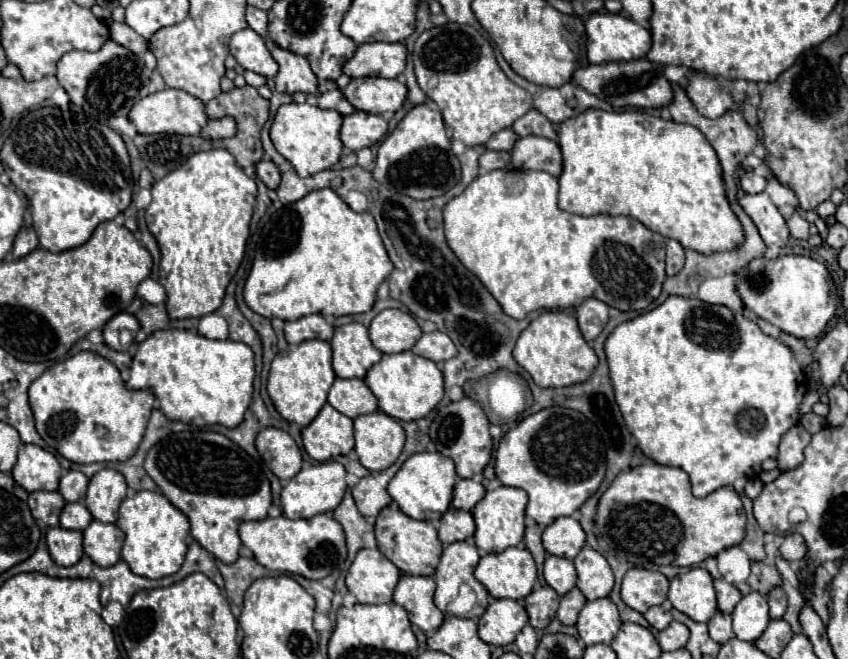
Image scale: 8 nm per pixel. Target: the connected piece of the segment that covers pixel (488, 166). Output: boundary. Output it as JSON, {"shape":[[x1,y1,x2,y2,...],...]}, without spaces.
{"shape":[[487,151,479,159,479,167,483,171,493,171,493,169,505,169,511,165,511,153,509,151]]}

